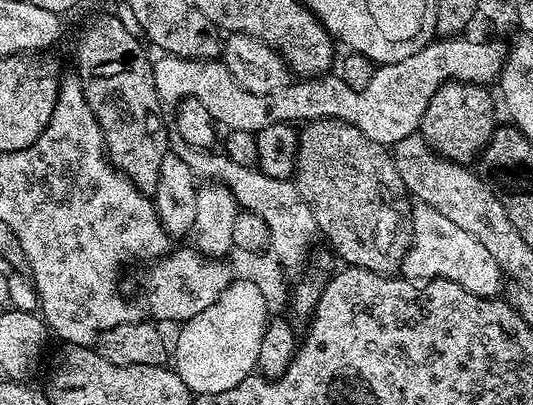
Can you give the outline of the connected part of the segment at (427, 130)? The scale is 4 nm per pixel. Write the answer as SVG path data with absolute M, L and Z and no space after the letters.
M453 80L444 84L431 98L421 119L420 135L433 151L457 164L469 166L484 152L493 137L493 96L484 84L468 84Z

